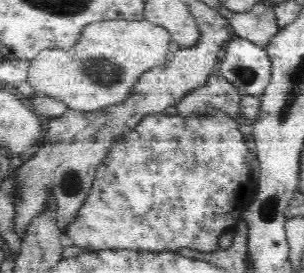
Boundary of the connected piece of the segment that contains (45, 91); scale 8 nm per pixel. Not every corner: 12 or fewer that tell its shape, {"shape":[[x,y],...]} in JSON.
{"shape":[[149,20],[90,23],[27,82],[70,110],[122,103],[169,57]]}

